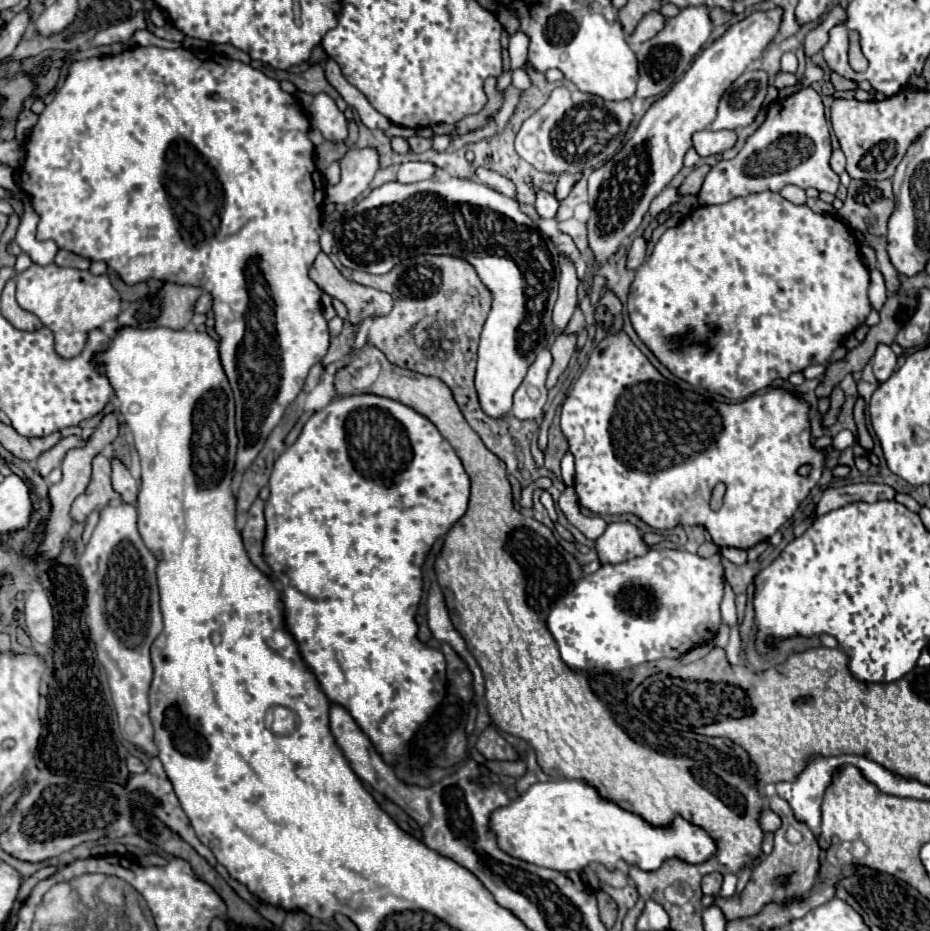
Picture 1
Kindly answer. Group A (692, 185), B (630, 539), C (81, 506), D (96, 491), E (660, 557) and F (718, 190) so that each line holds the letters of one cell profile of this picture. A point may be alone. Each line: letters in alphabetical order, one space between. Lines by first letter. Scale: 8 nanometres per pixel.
A
B
C D
E
F

